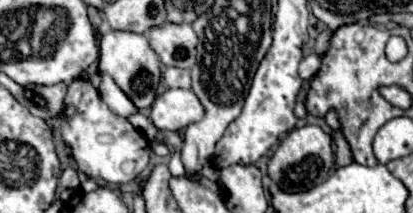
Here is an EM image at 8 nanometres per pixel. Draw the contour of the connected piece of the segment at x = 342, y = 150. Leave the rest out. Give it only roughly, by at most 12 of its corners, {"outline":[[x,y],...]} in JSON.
{"outline":[[341,130],[333,132],[337,166],[351,164],[351,150]]}

